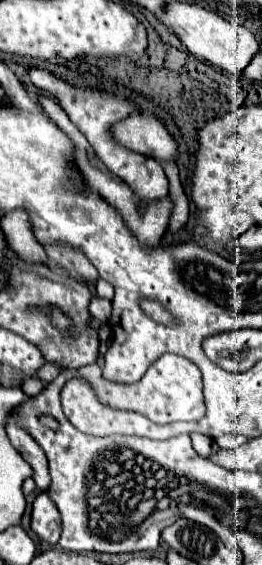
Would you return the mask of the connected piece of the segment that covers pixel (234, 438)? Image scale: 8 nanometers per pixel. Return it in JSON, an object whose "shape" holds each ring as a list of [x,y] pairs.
{"shape":[[[228,433],[228,435],[222,435],[222,437],[216,439],[216,443],[218,443],[220,447],[224,447],[224,449],[236,449],[236,447],[240,447],[244,441],[246,441],[246,439],[244,439],[242,435],[234,435],[234,433]]]}

